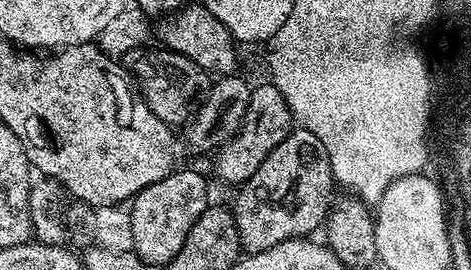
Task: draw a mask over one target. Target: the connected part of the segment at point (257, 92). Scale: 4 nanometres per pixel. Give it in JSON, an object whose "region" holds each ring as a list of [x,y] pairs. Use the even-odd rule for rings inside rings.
{"region":[[[263,81],[260,87],[256,86],[252,90],[251,104],[243,118],[243,127],[228,143],[218,148],[214,156],[216,173],[225,182],[235,183],[234,185],[249,181],[249,177],[253,177],[253,173],[261,169],[261,161],[265,161],[265,157],[269,157],[269,153],[273,153],[273,149],[277,149],[277,145],[285,141],[285,137],[289,137],[292,129],[291,110],[285,97],[281,97],[281,93],[271,82]]]}

